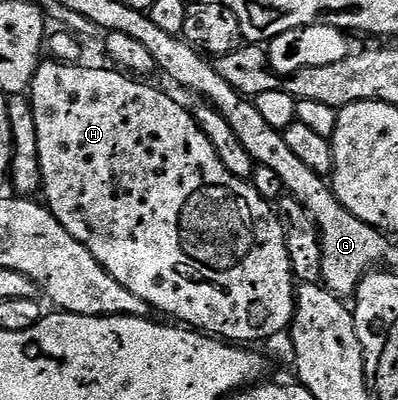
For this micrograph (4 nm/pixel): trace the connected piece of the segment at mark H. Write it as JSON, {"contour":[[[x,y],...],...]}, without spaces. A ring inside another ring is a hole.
{"contour":[[[61,61],[41,62],[32,78],[32,125],[34,128],[34,158],[40,163],[40,182],[43,202],[62,229],[83,245],[92,256],[122,285],[130,289],[134,297],[142,297],[153,312],[161,311],[169,320],[203,331],[217,339],[231,341],[236,345],[260,345],[263,339],[272,339],[279,331],[287,332],[292,325],[292,314],[296,311],[297,280],[292,273],[292,258],[288,252],[288,237],[284,225],[274,210],[273,204],[262,198],[256,188],[246,179],[234,177],[222,161],[207,133],[200,128],[197,116],[191,115],[176,99],[164,91],[151,87],[148,81],[141,81],[120,69],[107,71],[104,67],[84,67],[80,63]]]}

